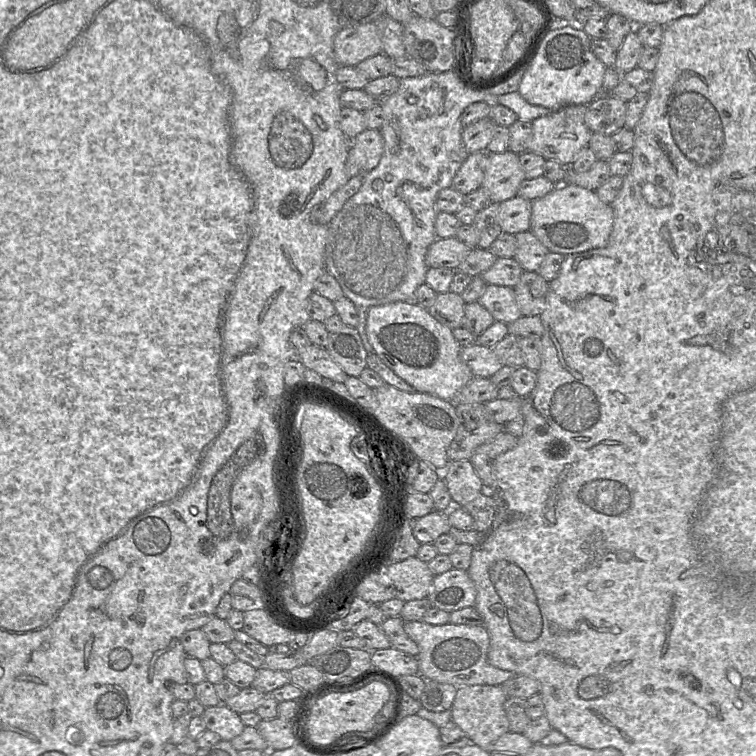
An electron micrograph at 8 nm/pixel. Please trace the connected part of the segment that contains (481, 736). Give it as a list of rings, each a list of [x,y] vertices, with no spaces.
[[[473,685],[458,687],[451,708],[451,721],[469,736],[471,743],[484,750],[510,731],[509,720],[504,709],[507,698],[508,696],[500,686]]]

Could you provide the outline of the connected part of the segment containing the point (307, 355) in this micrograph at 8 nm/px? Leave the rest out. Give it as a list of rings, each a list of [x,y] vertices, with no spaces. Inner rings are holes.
[[[310,344],[302,350],[295,351],[295,356],[306,369],[318,373],[324,379],[344,383],[347,378],[344,371],[330,357],[326,348]]]

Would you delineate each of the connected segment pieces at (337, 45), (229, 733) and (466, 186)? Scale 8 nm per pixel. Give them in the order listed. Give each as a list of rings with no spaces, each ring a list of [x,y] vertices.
[[[376,22],[341,28],[334,37],[333,48],[339,66],[356,66],[382,53],[382,39]]]
[[[219,703],[217,706],[206,707],[201,717],[206,729],[217,733],[221,740],[231,741],[239,736],[245,728],[240,715],[225,704]]]
[[[486,151],[470,153],[456,173],[451,187],[463,195],[482,187],[487,156]]]

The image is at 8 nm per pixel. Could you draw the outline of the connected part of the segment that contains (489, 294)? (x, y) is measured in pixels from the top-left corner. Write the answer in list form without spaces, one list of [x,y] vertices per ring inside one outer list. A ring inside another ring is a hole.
[[[487,284],[477,301],[489,311],[495,321],[511,324],[522,316],[512,287]]]

